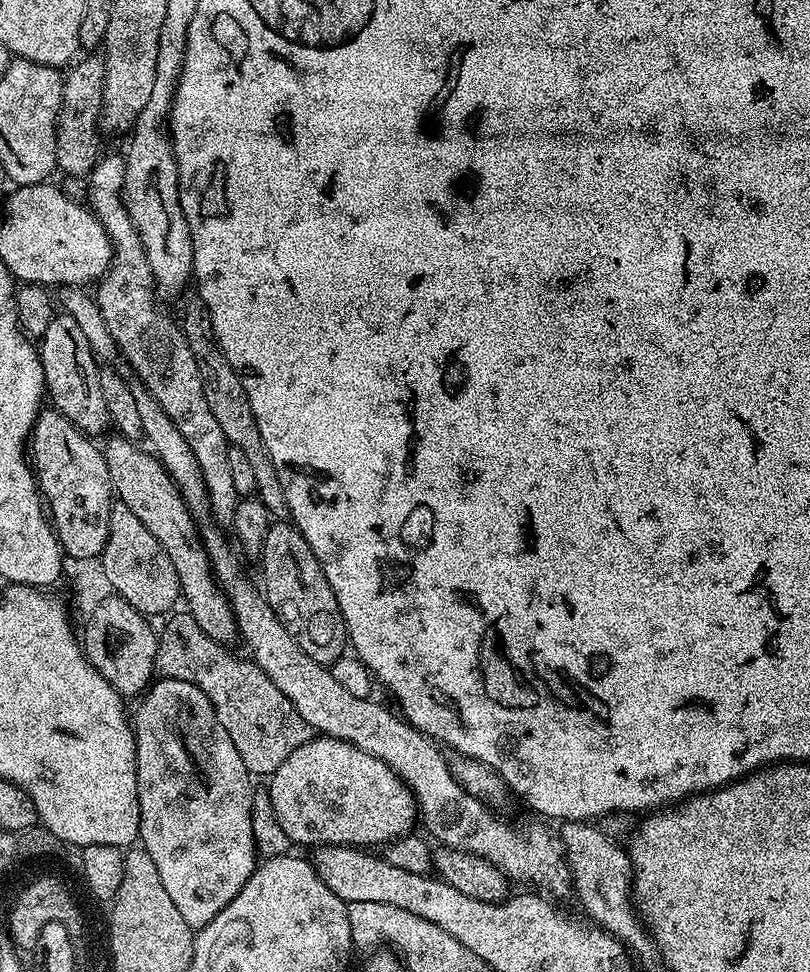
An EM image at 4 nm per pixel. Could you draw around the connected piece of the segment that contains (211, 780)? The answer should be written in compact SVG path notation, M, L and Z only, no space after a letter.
M157 679L135 716L139 841L161 875L166 894L193 930L204 928L241 892L258 863L251 810L254 780L234 742L218 722L216 708L202 690L181 679Z

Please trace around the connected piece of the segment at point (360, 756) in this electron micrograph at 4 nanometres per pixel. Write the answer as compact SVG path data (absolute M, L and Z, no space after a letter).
M317 735L309 738L305 744L299 744L290 758L278 766L266 784L274 813L291 843L312 844L311 846L331 846L347 844L349 846L387 846L400 837L409 835L418 824L416 797L408 785L393 768L382 762L374 754L366 754L358 746L344 740L335 740L333 736Z

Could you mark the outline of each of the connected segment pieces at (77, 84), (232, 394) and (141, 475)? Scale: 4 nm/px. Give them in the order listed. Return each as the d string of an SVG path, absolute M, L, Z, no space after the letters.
M88 54L85 60L77 59L67 69L62 90L62 106L56 119L56 166L64 176L87 177L102 155L100 149L100 111L104 105L104 61L99 55Z
M192 294L184 300L184 320L182 319L184 340L188 349L194 354L194 362L198 362L198 374L202 378L202 390L206 398L206 406L210 406L210 414L218 418L218 426L222 426L222 434L226 434L229 445L240 448L242 454L250 461L254 469L256 496L266 506L266 510L277 521L289 519L286 494L282 490L282 482L278 478L278 470L266 450L266 442L262 442L262 430L258 430L258 422L254 418L254 410L250 410L250 398L246 394L246 386L242 386L242 378L230 366L226 354L222 354L220 343L210 322L210 310L199 294Z
M113 435L112 444L103 445L104 461L110 470L113 493L119 503L130 506L130 510L158 538L158 542L166 550L170 562L174 562L174 570L180 579L180 590L183 599L188 599L187 611L202 626L202 630L214 642L225 646L237 643L238 633L236 619L232 607L228 605L216 577L212 575L212 563L204 549L204 540L200 536L200 525L186 506L178 486L170 478L170 474L160 465L151 451L138 448L135 443L125 440L121 435Z

